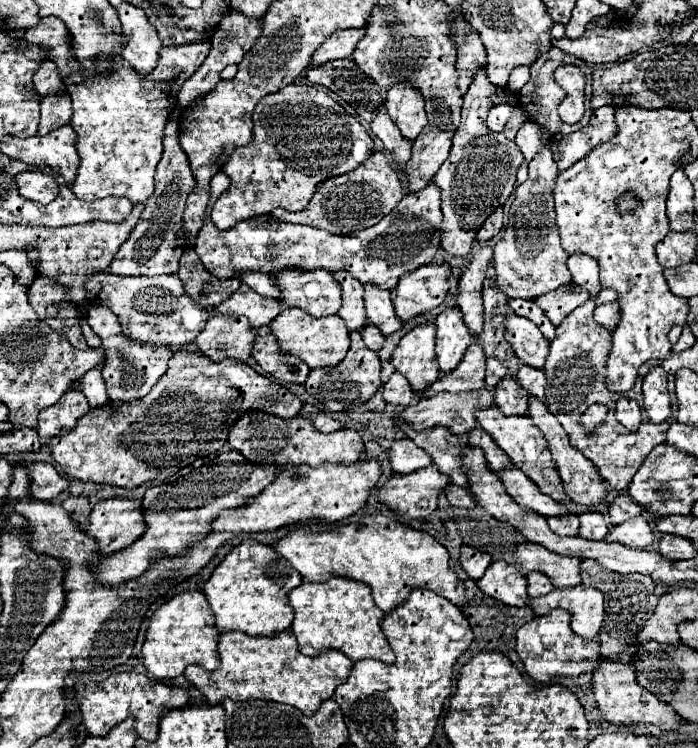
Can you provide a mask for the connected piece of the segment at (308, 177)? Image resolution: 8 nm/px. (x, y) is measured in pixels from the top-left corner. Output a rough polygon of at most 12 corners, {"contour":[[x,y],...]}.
{"contour":[[291,83],[257,103],[253,139],[223,171],[221,231],[303,211],[323,179],[371,155],[325,91]]}

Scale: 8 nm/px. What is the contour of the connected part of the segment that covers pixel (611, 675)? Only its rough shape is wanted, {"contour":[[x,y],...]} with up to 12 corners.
{"contour":[[603,661],[593,695],[609,723],[677,731],[681,717],[635,681]]}

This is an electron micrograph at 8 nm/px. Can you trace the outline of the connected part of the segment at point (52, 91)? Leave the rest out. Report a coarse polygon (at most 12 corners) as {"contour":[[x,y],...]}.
{"contour":[[53,61],[41,63],[33,83],[39,95],[61,95],[65,83]]}

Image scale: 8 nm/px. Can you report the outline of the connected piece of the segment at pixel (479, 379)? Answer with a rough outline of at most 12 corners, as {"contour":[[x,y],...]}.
{"contour":[[473,341],[451,373],[423,393],[485,387],[485,351]]}

